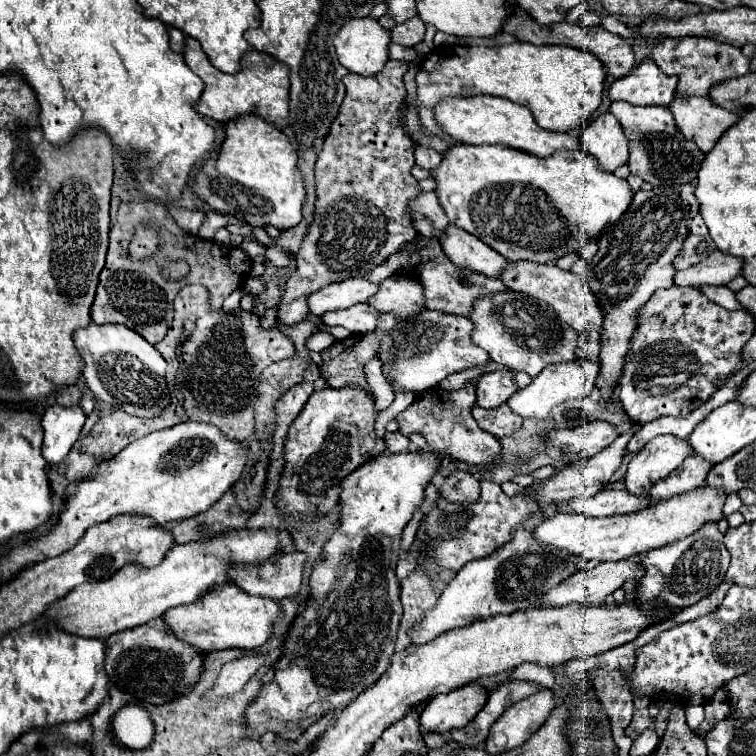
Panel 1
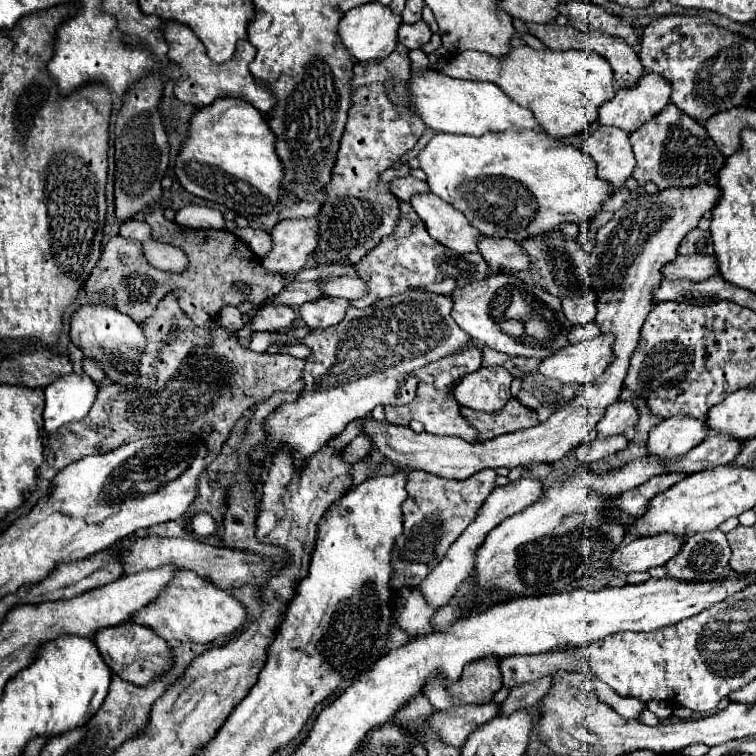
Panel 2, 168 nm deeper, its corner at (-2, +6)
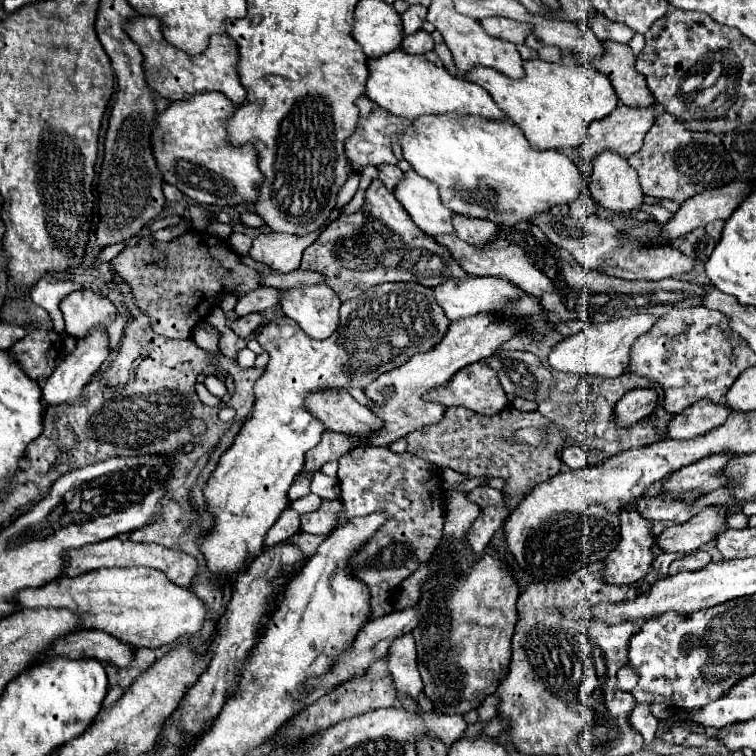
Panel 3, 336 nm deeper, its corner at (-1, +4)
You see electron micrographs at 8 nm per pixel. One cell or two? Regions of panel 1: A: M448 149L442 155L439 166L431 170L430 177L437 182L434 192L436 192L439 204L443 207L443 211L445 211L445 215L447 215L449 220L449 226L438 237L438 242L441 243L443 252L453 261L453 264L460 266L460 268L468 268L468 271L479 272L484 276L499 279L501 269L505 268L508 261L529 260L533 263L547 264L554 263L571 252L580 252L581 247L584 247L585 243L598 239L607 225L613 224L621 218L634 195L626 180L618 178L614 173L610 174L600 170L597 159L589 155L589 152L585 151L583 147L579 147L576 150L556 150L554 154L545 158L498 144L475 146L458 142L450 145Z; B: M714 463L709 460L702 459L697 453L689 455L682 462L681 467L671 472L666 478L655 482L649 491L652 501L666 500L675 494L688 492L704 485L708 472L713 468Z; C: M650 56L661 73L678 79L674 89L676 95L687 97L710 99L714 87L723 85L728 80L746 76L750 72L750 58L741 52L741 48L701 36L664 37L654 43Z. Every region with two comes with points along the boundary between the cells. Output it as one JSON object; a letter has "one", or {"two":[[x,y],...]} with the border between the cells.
{"A":{"two":[[449,223],[455,223],[462,227],[508,260]]},"B":"one","C":"one"}

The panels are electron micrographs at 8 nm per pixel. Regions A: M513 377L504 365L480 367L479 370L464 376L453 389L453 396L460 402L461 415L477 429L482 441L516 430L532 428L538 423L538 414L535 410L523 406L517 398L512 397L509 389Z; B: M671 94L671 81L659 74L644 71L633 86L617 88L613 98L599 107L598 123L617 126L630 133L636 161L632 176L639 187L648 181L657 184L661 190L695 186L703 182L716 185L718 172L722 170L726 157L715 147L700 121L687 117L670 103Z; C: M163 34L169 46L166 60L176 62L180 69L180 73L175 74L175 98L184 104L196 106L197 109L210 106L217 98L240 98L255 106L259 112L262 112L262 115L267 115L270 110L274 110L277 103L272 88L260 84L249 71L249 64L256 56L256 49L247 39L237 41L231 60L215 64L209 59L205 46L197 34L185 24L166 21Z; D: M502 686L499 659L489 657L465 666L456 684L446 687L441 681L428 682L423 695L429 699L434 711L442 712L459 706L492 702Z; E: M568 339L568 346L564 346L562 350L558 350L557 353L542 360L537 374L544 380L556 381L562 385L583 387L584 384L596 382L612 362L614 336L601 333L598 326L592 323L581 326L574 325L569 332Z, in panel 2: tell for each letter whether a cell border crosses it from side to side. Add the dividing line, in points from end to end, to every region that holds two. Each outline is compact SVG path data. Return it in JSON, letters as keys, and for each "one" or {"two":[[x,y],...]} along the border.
{"A":{"two":[[511,396],[499,409],[493,411],[482,411],[466,406],[460,407]]},"B":{"two":[[669,102],[660,112],[657,112],[630,133]]},"C":"one","D":"one","E":{"two":[[601,334],[578,343],[569,343]]}}

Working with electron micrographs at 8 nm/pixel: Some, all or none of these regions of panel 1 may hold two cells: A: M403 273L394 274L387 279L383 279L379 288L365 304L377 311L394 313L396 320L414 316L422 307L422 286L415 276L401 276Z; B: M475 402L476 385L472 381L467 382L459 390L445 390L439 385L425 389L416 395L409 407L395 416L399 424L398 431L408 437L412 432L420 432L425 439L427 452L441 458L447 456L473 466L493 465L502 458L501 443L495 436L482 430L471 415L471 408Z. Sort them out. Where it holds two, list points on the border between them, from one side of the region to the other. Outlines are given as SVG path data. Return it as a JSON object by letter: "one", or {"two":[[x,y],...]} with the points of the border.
{"A":"one","B":"one"}

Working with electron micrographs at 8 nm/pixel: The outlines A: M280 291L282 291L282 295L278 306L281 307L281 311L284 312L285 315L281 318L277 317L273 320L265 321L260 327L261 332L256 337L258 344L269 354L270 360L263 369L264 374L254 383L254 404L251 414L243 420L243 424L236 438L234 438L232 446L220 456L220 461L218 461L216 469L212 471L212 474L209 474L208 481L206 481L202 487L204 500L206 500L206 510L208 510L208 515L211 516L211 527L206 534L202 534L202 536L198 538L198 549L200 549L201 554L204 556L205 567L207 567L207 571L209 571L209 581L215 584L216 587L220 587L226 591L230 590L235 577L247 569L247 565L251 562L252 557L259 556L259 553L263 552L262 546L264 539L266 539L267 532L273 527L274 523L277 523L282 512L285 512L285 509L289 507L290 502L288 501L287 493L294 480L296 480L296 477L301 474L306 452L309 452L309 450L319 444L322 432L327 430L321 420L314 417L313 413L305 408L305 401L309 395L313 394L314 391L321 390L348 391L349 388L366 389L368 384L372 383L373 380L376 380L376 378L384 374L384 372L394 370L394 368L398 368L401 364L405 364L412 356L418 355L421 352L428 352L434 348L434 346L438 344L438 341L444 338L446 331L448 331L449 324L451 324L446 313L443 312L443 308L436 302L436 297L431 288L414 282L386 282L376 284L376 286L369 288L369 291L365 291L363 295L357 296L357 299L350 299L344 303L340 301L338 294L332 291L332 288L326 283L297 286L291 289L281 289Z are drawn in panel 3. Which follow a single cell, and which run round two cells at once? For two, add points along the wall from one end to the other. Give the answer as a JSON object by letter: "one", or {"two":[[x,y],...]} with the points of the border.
{"A":{"two":[[343,303],[338,310],[338,324],[323,339],[312,337],[284,315]]}}

